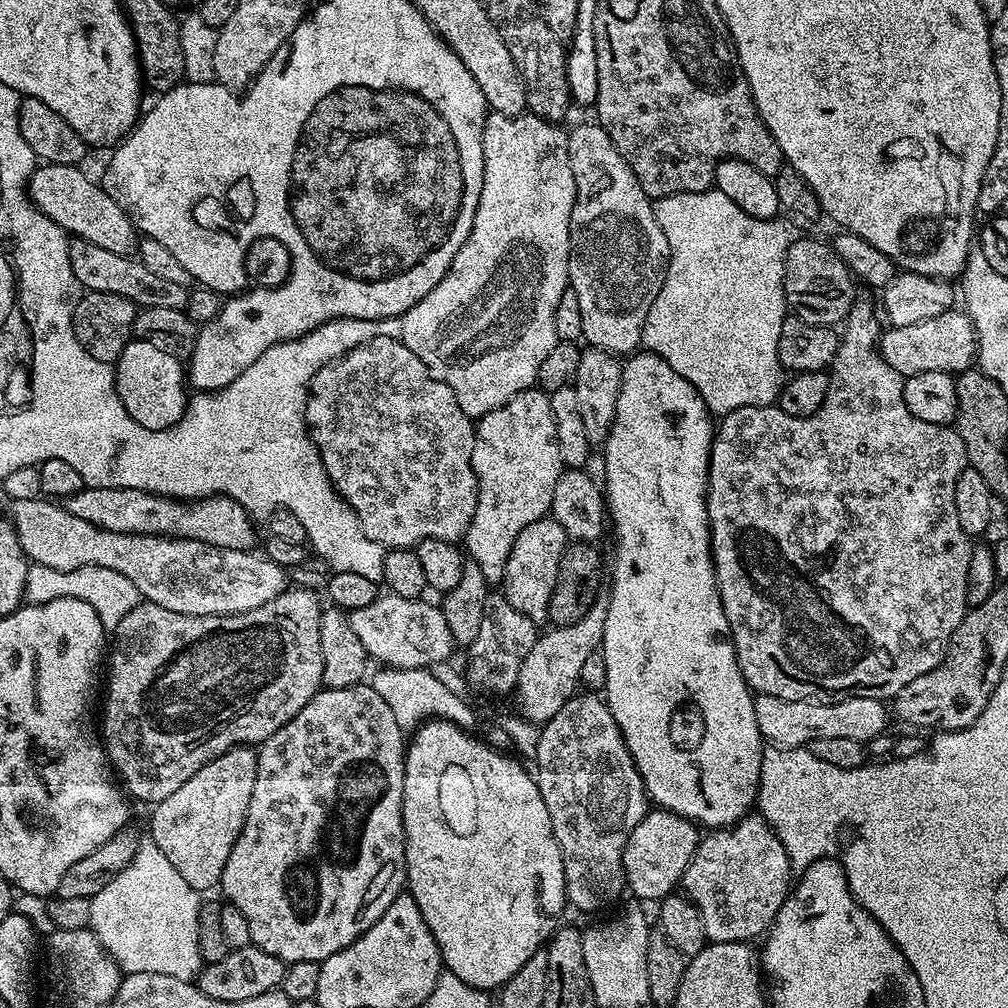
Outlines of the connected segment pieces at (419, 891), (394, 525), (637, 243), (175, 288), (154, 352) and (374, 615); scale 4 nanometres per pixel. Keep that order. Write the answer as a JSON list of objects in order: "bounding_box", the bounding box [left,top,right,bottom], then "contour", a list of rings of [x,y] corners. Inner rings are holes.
[{"bounding_box":[402,719,566,990],"contour":[[[430,719],[425,723],[420,724],[418,728],[411,733],[410,739],[406,744],[406,755],[404,757],[404,793],[402,794],[402,810],[404,811],[404,866],[406,869],[406,888],[407,891],[414,898],[414,902],[418,902],[418,910],[422,910],[422,918],[426,918],[426,926],[430,926],[430,930],[434,934],[434,938],[438,942],[438,950],[440,951],[440,958],[443,967],[447,971],[453,972],[464,983],[468,983],[474,988],[485,990],[499,989],[501,984],[505,984],[510,978],[514,978],[515,972],[526,963],[526,958],[530,958],[536,952],[541,951],[547,945],[551,935],[558,927],[560,915],[563,914],[564,908],[566,909],[566,897],[564,895],[564,863],[562,862],[562,854],[558,842],[554,838],[554,830],[550,826],[550,810],[546,810],[546,802],[542,802],[542,794],[536,785],[535,775],[531,771],[528,772],[516,760],[511,760],[510,757],[504,756],[503,751],[497,750],[491,744],[485,742],[483,739],[475,740],[472,737],[471,731],[460,728],[456,724],[444,719]]]},{"bounding_box":[304,338,478,549],"contour":[[[374,338],[370,342],[350,350],[339,360],[322,366],[322,370],[318,370],[318,374],[314,374],[312,385],[308,388],[308,405],[304,411],[304,420],[308,424],[308,434],[320,452],[324,469],[332,480],[332,485],[335,486],[340,497],[352,507],[362,530],[370,539],[383,544],[385,549],[415,549],[426,539],[463,541],[464,535],[468,533],[470,518],[474,518],[474,506],[478,502],[478,482],[472,465],[476,424],[473,417],[467,416],[462,410],[462,406],[458,406],[458,398],[454,398],[454,390],[450,390],[450,386],[446,386],[446,382],[430,375],[426,366],[418,358],[418,354],[414,354],[414,350],[407,348],[403,340]]]},{"bounding_box":[568,122,668,358],"contour":[[[598,122],[591,123],[580,124],[576,129],[571,129],[568,132],[570,170],[574,170],[574,182],[576,183],[576,201],[570,218],[572,249],[568,259],[568,282],[574,290],[574,294],[578,294],[578,310],[582,310],[583,339],[588,340],[587,343],[591,347],[601,348],[603,352],[611,352],[617,358],[624,358],[635,353],[641,347],[640,339],[646,322],[646,314],[650,314],[650,306],[654,306],[654,298],[658,298],[658,294],[664,285],[664,275],[668,272],[668,239],[666,234],[662,234],[662,226],[658,226],[656,221],[656,210],[653,201],[642,190],[638,178],[634,178],[634,170],[630,170],[626,158],[622,158],[622,154],[618,154],[618,146],[614,146],[610,134],[606,134],[606,130],[602,125]]]},{"bounding_box":[68,239,189,311],"contour":[[[77,239],[69,243],[68,249],[70,266],[81,289],[89,292],[118,294],[140,308],[159,306],[183,311],[188,305],[189,289],[185,285],[159,277],[154,271],[147,269],[137,257],[114,254],[100,246],[94,246],[94,242]]]},{"bounding_box":[114,338,186,430],"contour":[[[133,338],[116,359],[114,375],[118,398],[126,406],[126,414],[130,414],[138,426],[146,426],[146,430],[166,430],[184,417],[186,368],[175,356],[166,354],[166,350]]]},{"bounding_box":[350,594,454,669],"contour":[[[381,594],[377,600],[370,602],[362,610],[354,610],[350,614],[354,634],[362,641],[362,646],[368,651],[373,661],[381,660],[381,665],[389,668],[424,668],[431,669],[434,664],[440,664],[452,656],[454,641],[450,634],[450,626],[446,624],[443,607],[427,604],[427,599],[411,600],[391,594]]]}]

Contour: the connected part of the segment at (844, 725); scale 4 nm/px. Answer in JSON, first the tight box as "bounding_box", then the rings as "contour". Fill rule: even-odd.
{"bounding_box":[754,695,890,748],"contour":[[[757,695],[754,699],[754,714],[758,718],[758,730],[760,731],[760,735],[764,737],[765,741],[767,741],[769,745],[775,746],[777,748],[803,748],[808,746],[814,739],[833,737],[852,738],[861,740],[863,742],[869,742],[888,728],[887,724],[888,716],[890,720],[890,712],[889,709],[887,712],[887,710],[884,708],[887,708],[885,701],[875,700],[874,698],[858,698],[857,696],[845,696],[842,700],[833,700],[831,702],[817,702],[814,700],[787,700],[786,698],[774,698],[773,696],[762,695]]]}

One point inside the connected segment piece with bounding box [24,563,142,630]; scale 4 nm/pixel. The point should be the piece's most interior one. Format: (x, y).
(113, 595)

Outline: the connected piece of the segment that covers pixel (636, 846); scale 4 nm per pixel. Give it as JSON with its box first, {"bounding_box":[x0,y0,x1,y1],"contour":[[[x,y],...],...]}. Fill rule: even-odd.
{"bounding_box":[622,810,702,902],"contour":[[[650,810],[634,826],[622,854],[624,882],[629,893],[633,892],[640,900],[659,902],[665,896],[677,891],[683,881],[686,866],[694,858],[694,850],[699,846],[702,832],[692,821],[682,818],[673,812]]]}

